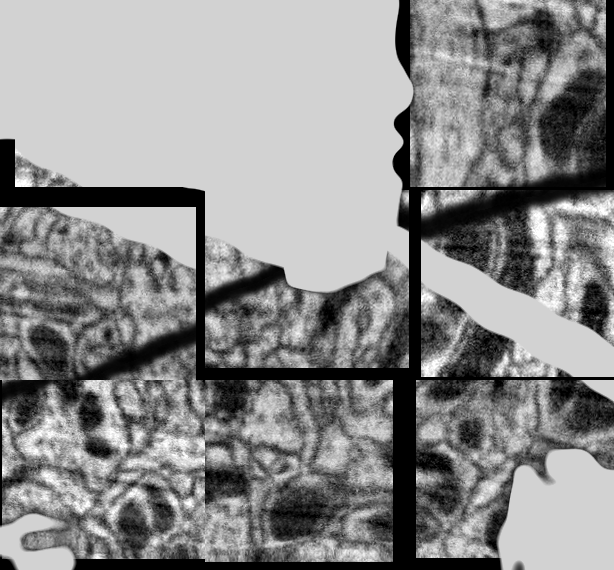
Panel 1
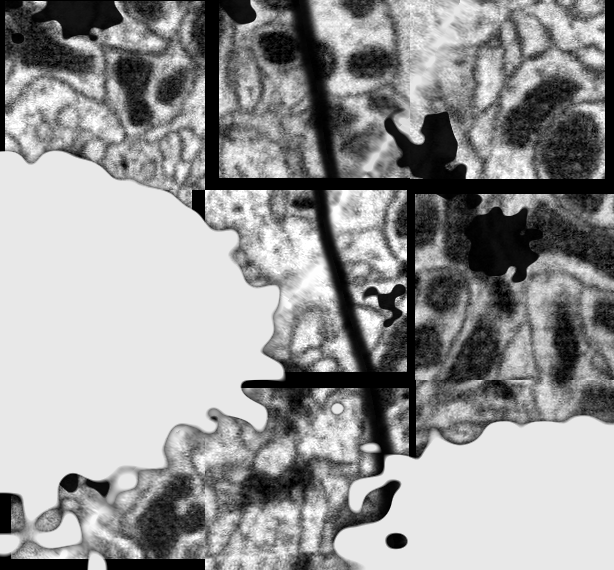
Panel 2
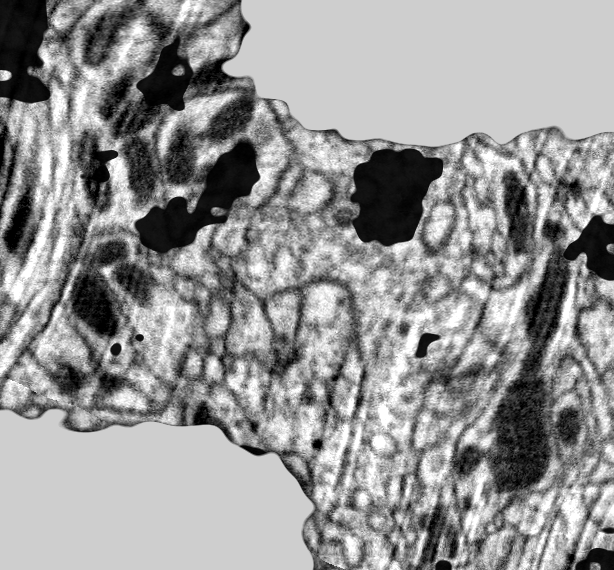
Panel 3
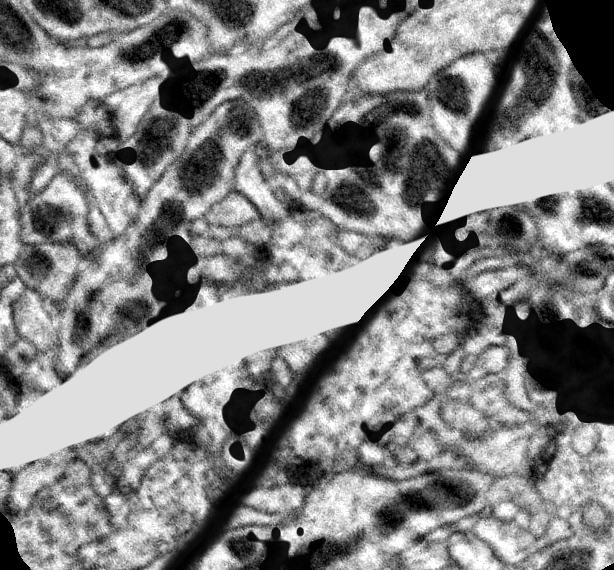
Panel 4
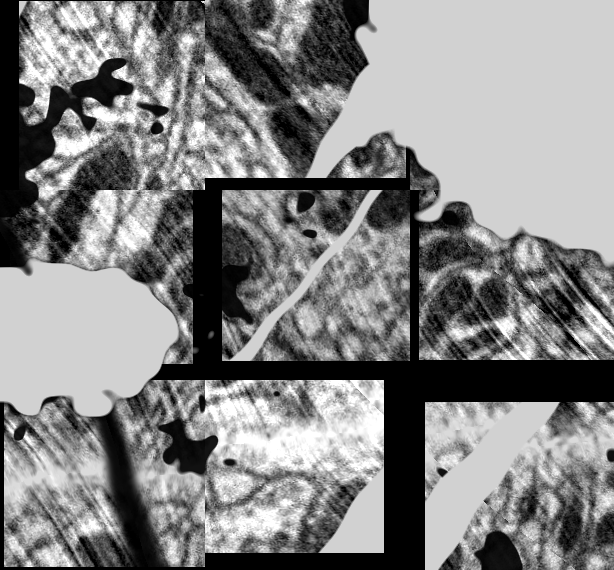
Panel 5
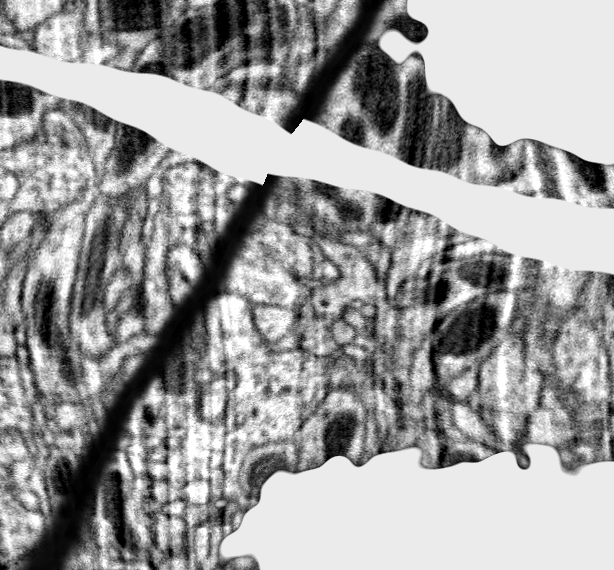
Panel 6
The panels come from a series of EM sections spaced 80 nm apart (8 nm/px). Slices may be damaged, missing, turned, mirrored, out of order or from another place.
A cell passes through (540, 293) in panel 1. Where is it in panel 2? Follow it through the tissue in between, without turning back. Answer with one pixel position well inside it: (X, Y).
(517, 362)

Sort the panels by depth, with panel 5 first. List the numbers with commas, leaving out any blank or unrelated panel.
5, 6, 3, 4, 2, 1

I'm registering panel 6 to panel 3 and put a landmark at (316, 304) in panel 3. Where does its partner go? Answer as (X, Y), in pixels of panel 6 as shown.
(234, 317)

